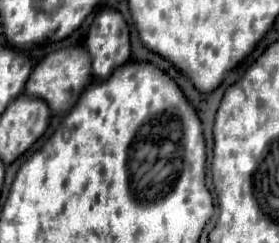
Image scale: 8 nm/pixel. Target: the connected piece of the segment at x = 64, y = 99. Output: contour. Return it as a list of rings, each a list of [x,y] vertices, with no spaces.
[[[63,47],[57,49],[53,53],[49,53],[47,57],[43,57],[33,73],[29,75],[29,81],[25,85],[25,93],[31,97],[41,97],[49,103],[51,111],[57,115],[65,115],[73,109],[73,105],[77,103],[81,91],[89,85],[91,81],[91,57],[89,51],[85,47]]]

